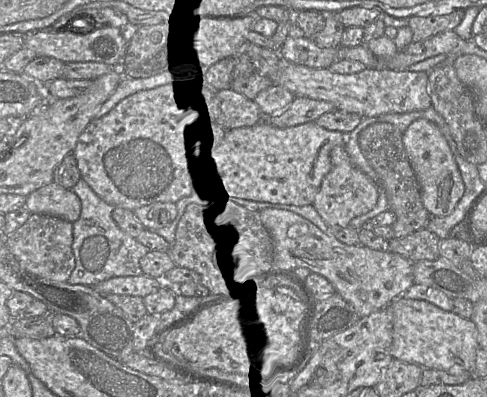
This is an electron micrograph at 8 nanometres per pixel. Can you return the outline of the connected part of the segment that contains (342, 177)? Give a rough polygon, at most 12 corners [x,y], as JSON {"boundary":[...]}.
{"boundary":[[335,146],[313,207],[332,228],[376,207],[378,187]]}

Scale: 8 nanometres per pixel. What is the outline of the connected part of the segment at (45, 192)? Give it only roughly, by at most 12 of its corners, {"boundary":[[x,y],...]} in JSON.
{"boundary":[[54,181],[26,196],[30,214],[74,223],[81,201]]}

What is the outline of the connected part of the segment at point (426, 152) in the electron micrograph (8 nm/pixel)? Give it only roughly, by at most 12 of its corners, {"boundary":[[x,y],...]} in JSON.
{"boundary":[[424,118],[403,144],[425,208],[450,215],[465,187],[450,146]]}

